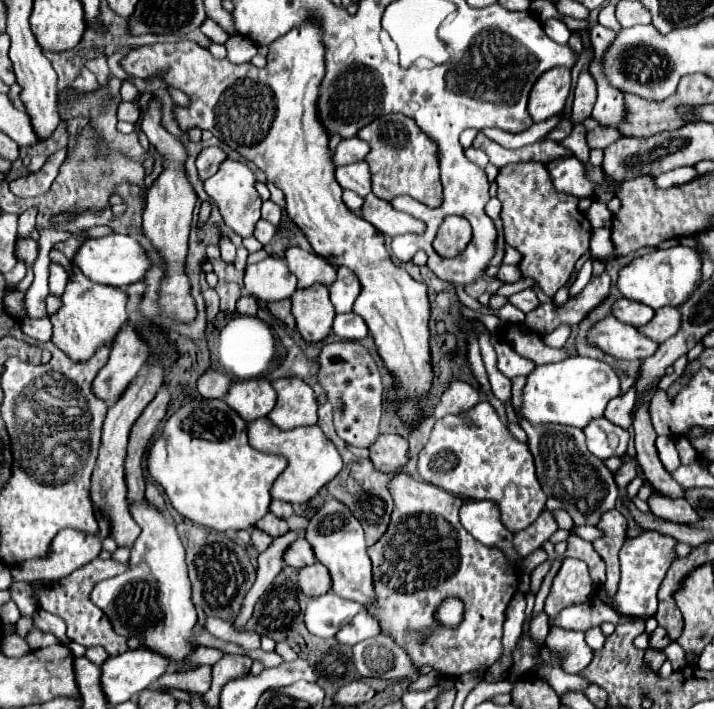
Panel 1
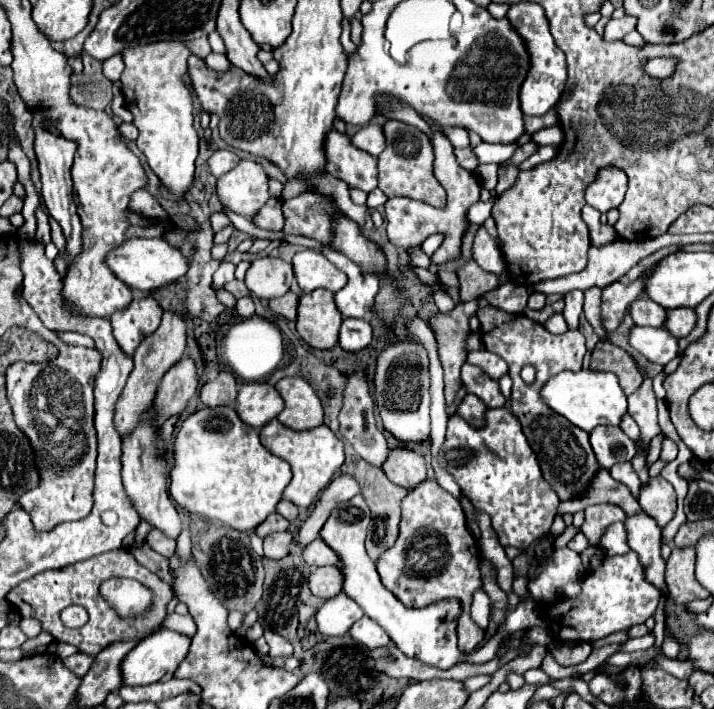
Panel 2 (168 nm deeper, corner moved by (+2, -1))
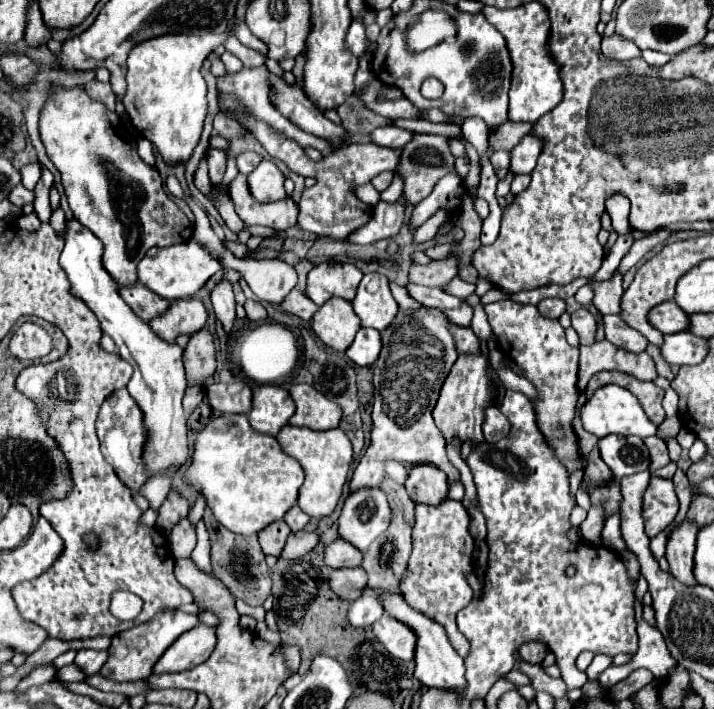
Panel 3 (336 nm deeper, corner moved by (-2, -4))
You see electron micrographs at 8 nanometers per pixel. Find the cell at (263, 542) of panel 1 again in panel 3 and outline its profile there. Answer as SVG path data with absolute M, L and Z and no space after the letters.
M308 531L290 533L288 539L286 539L286 545L284 545L282 553L280 553L280 557L286 559L286 561L298 559L304 553L308 553L316 543L318 543L318 535L316 533L308 533Z

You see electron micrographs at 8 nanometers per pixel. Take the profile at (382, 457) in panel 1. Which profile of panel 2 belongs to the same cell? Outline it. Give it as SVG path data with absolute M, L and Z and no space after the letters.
M396 448L390 452L388 460L382 466L384 474L398 486L412 490L416 484L426 480L426 462L420 454L406 450L406 448Z

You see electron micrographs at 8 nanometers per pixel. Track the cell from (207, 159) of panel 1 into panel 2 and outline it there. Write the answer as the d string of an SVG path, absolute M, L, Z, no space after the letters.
M218 150L218 152L214 152L214 154L210 156L210 160L208 160L210 170L212 170L212 174L214 174L216 178L220 178L220 176L226 174L226 172L230 172L238 162L240 162L240 156L234 154L232 150Z

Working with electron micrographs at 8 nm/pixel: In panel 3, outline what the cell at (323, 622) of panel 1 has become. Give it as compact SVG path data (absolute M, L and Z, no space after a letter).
M364 593L350 603L346 621L352 627L366 627L366 625L372 625L376 619L380 619L382 615L384 615L384 609L380 607L378 599L372 593Z

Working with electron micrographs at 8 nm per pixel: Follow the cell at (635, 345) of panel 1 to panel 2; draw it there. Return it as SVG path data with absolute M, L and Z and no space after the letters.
M634 326L630 332L630 344L644 354L650 362L666 366L678 356L678 340L666 328L640 328Z

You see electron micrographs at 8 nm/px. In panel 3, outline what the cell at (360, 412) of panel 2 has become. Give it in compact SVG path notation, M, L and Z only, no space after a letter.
M388 461L386 463L386 475L390 477L390 479L394 479L396 483L404 483L404 479L406 479L406 473L408 473L408 467L406 465L402 465L402 463L396 463L396 461Z

